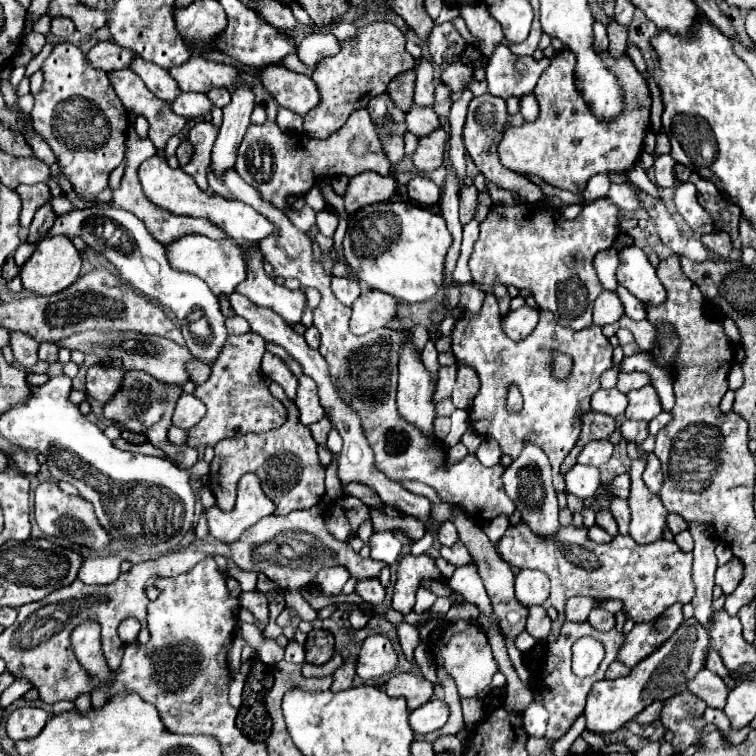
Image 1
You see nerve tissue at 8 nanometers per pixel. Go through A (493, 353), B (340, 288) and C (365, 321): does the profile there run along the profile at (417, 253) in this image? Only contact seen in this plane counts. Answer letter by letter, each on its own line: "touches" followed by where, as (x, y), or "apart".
A: apart
B: touches (357, 281)
C: touches (382, 291)

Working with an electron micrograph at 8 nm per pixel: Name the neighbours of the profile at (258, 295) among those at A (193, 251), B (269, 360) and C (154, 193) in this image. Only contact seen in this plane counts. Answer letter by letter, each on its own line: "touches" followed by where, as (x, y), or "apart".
A: touches (247, 268)
B: apart
C: touches (248, 243)

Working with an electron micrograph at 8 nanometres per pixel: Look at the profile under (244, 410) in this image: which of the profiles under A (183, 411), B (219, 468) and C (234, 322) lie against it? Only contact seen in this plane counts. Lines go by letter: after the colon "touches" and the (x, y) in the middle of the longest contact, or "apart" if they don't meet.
A: touches (205, 412)
B: touches (261, 431)
C: touches (239, 333)

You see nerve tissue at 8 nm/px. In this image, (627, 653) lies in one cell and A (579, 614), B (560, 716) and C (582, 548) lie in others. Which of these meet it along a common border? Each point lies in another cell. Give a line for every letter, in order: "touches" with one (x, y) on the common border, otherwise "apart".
A: apart
B: touches (620, 647)
C: touches (661, 614)

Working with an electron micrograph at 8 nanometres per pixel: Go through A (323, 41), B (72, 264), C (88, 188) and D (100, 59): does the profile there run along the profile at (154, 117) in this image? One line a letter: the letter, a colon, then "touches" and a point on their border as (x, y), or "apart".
A: apart
B: apart
C: touches (116, 93)
D: touches (117, 70)

